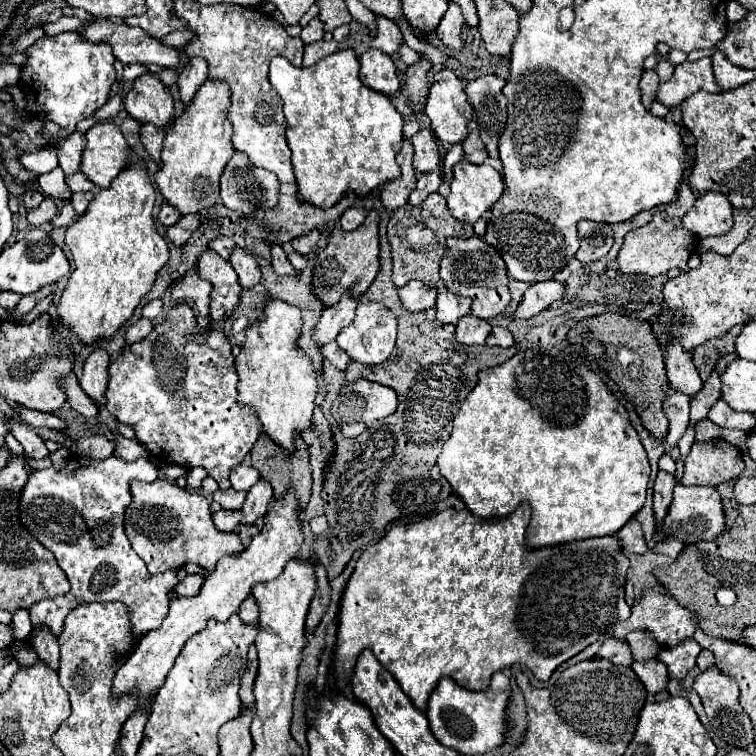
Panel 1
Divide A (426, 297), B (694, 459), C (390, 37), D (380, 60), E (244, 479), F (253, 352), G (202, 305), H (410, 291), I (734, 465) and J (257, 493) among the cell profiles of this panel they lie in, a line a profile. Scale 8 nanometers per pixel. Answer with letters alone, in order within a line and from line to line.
A H
B I
C
D
E
F
G
J

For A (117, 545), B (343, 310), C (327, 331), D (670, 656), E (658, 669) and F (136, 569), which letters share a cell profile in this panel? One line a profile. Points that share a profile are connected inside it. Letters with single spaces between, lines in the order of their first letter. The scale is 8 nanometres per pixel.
A F
B C
D
E

